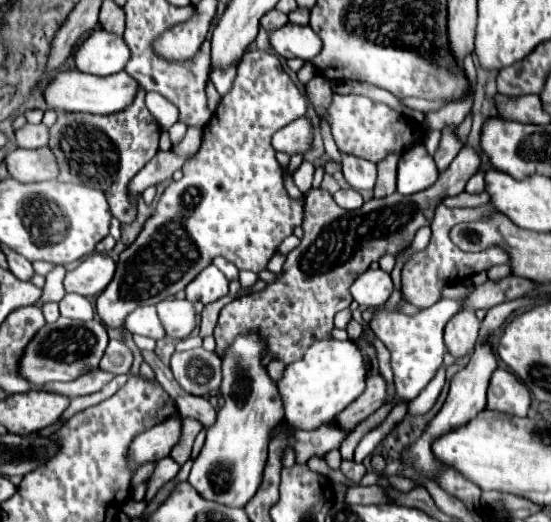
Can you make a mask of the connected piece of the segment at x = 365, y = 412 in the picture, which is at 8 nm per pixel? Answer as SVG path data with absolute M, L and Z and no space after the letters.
M372 375L368 379L368 389L342 413L338 413L334 417L334 423L344 431L352 431L360 421L364 421L370 413L374 413L384 403L384 399L386 399L386 383L380 375Z

